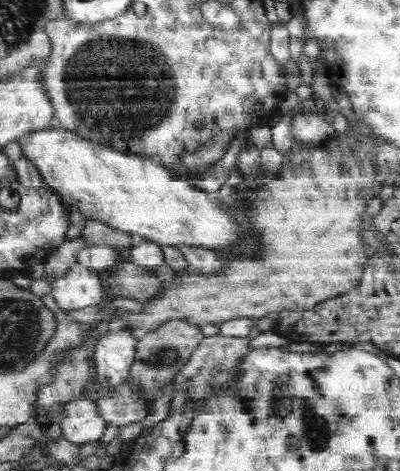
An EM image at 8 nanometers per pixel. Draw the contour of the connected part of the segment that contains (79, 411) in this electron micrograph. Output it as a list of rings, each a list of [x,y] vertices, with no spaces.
[[[85,396],[65,402],[63,409],[63,437],[82,445],[99,441],[109,421],[100,413],[98,401]]]

